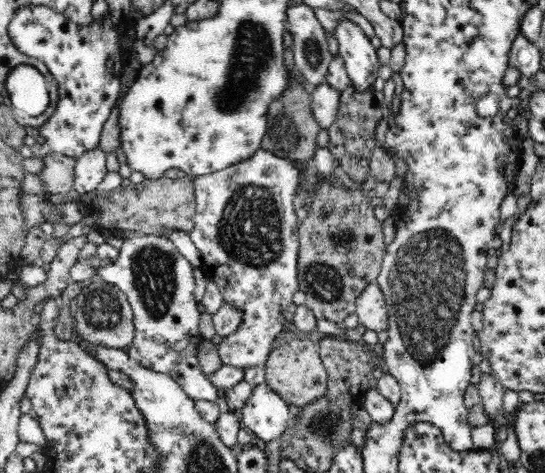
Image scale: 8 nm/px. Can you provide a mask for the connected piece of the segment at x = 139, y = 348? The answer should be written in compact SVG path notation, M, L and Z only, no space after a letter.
M137 234L124 239L118 257L110 265L99 267L77 260L69 275L75 282L98 276L102 282L116 285L126 296L133 313L134 337L128 355L146 369L175 378L178 385L194 401L214 401L217 387L204 375L198 361L198 345L202 335L198 330L200 310L196 308L195 285L197 270L166 237Z

